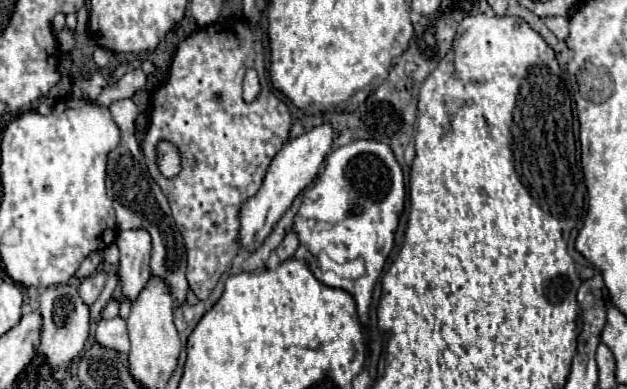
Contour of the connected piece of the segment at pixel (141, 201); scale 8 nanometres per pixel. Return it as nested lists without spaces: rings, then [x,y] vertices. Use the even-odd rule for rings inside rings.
[[[122,99],[112,103],[112,115],[122,131],[120,147],[108,155],[108,177],[106,187],[108,195],[116,209],[116,223],[120,229],[144,229],[152,237],[152,257],[150,257],[150,275],[162,279],[170,295],[174,299],[174,307],[186,301],[188,281],[186,281],[186,243],[172,219],[172,211],[168,207],[168,199],[162,189],[152,181],[146,163],[140,153],[140,145],[136,141],[134,121],[138,117],[138,109],[132,99]]]

